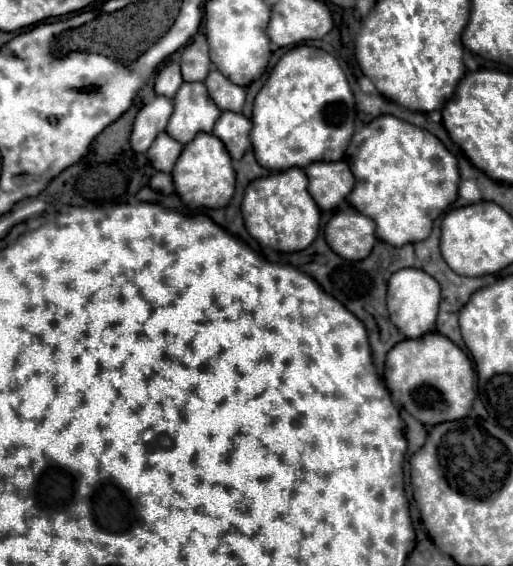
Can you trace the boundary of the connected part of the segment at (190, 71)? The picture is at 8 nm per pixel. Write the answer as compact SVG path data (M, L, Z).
M202 32L196 34L192 42L184 48L180 58L180 68L184 82L204 82L206 74L212 68L212 62L208 58L208 42Z

